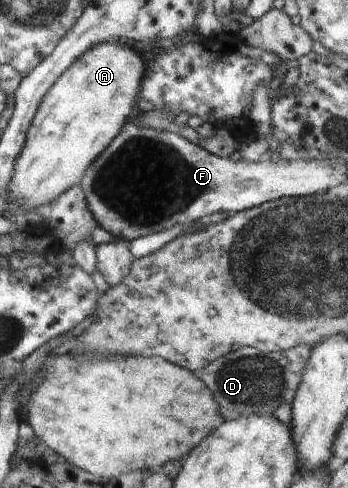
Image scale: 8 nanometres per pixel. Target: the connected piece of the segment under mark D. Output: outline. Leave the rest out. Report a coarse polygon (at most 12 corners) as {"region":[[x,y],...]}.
{"region":[[240,347],[196,373],[224,420],[296,397],[311,347]]}

